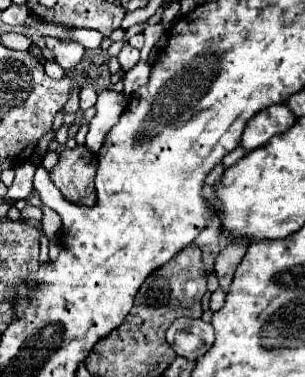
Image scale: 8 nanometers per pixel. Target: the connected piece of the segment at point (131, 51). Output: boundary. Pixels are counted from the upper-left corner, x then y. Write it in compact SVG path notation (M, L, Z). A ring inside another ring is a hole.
M125 44L123 50L119 52L119 64L121 64L121 68L123 70L131 70L137 62L139 62L139 50L129 46L129 44Z

